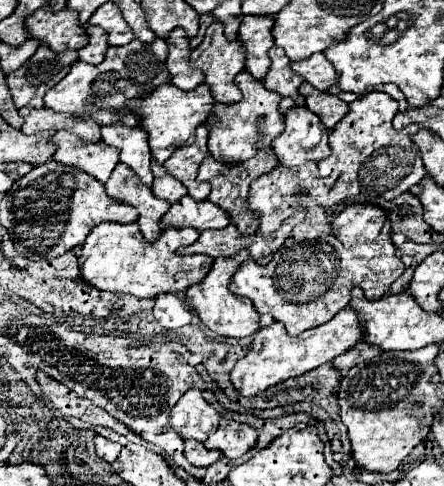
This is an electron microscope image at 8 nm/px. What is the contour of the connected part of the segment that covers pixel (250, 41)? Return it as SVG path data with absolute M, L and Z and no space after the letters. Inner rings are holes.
M243 17L239 27L239 41L245 49L245 71L255 79L263 79L271 61L267 51L275 45L271 37L273 17Z

